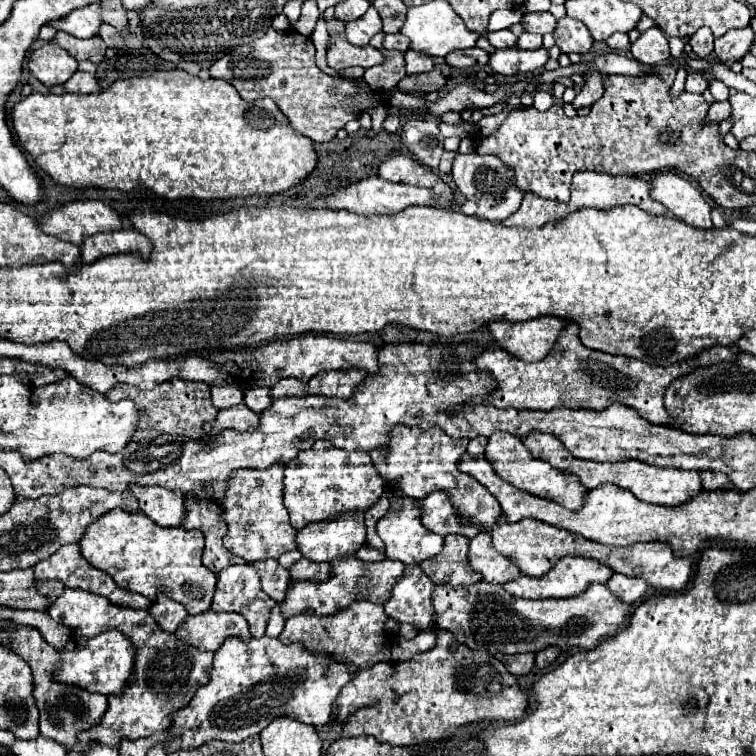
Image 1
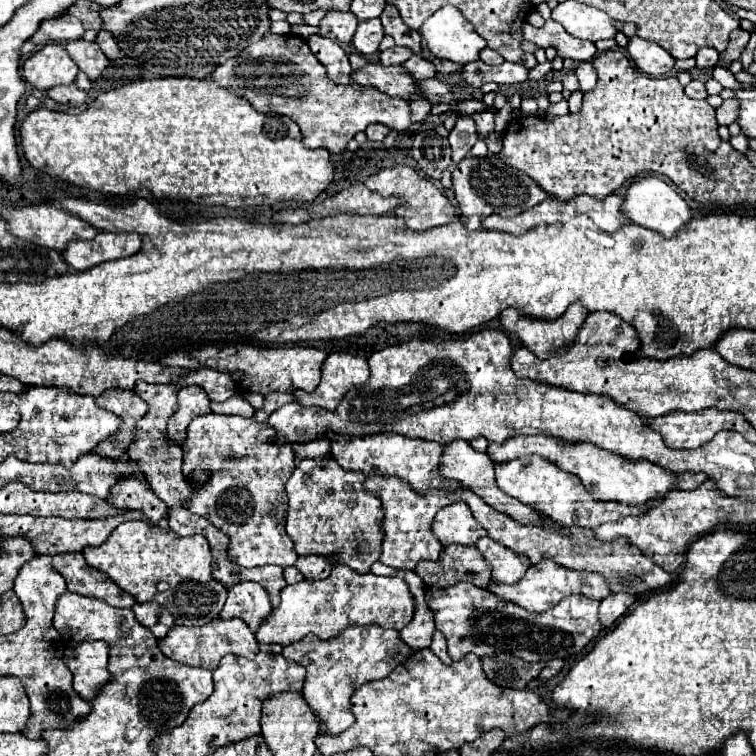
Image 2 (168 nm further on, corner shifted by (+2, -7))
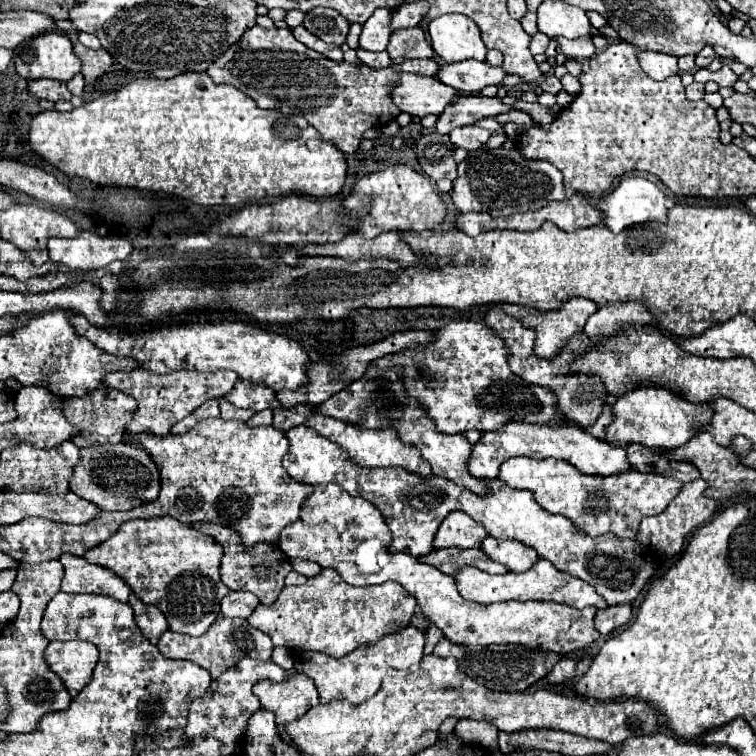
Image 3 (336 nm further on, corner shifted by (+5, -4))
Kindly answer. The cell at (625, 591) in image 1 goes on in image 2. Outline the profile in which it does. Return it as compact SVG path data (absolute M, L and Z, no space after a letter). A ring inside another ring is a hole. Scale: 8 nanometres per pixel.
M622 592L620 594L610 594L606 600L600 602L600 610L598 610L600 624L604 628L614 626L632 608L634 602L636 602L636 596L622 594Z

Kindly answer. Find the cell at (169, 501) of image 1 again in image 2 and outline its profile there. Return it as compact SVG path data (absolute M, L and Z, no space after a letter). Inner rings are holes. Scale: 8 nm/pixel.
M132 474L128 478L120 478L114 488L110 490L110 496L106 498L108 504L124 510L140 510L144 512L154 524L160 524L168 516L166 504L154 494L150 484L142 474Z

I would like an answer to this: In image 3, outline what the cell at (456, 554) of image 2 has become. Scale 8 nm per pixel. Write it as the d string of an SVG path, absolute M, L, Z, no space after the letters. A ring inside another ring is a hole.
M433 549L431 555L421 557L423 563L437 567L445 575L457 575L457 571L465 565L475 565L487 573L507 573L507 567L491 561L481 549Z

